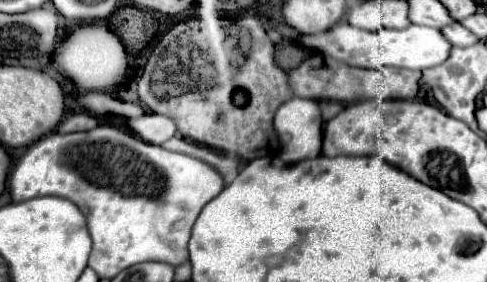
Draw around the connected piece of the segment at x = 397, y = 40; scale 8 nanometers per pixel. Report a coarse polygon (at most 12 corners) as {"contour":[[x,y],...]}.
{"contour":[[338,23],[296,43],[360,69],[446,61],[438,29]]}

